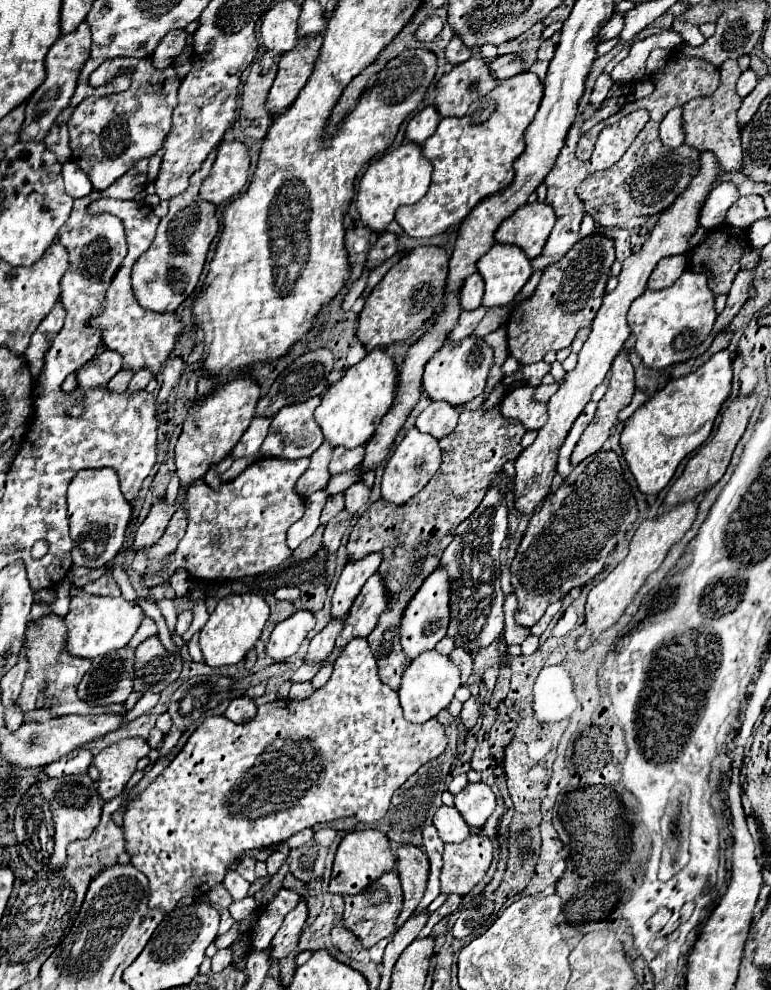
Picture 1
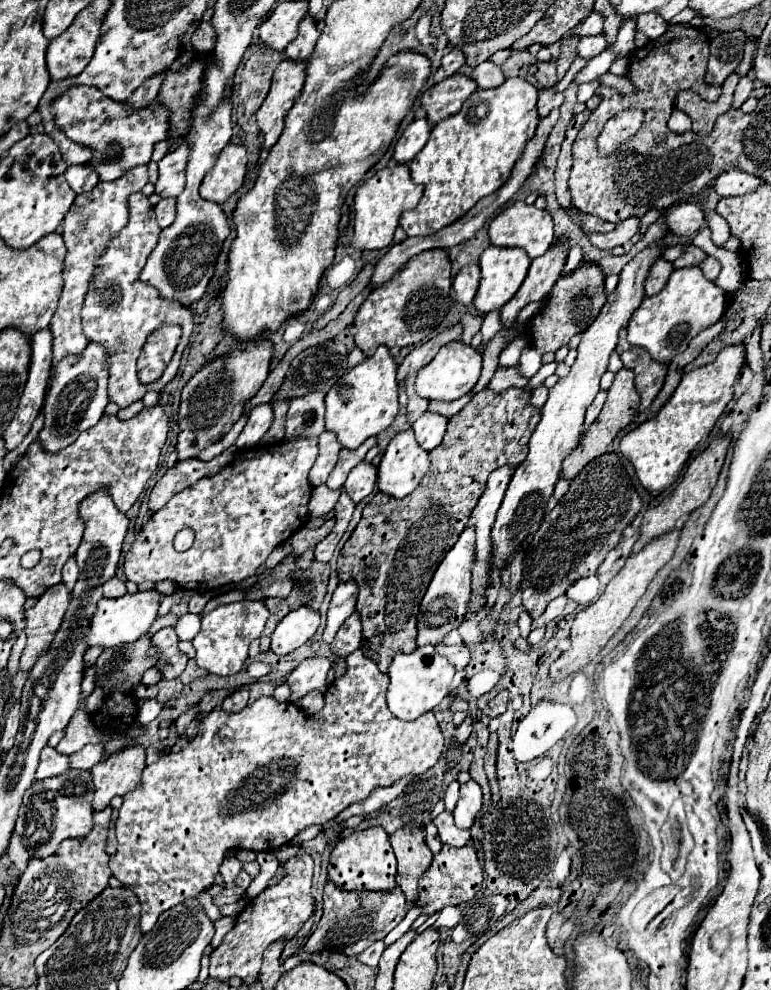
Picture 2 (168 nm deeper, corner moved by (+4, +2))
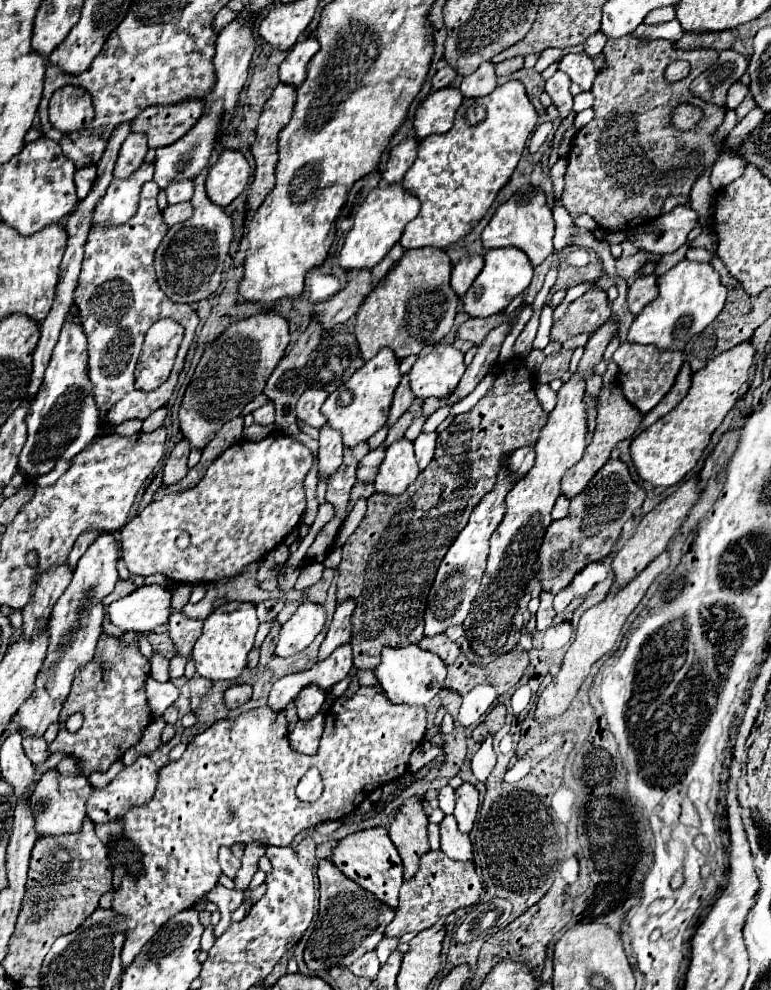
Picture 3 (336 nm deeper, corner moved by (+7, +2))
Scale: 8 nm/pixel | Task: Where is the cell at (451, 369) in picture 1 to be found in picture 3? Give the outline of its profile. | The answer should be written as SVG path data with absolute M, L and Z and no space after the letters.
M436 344L410 368L410 388L418 398L444 398L456 390L464 374L464 354L450 344Z

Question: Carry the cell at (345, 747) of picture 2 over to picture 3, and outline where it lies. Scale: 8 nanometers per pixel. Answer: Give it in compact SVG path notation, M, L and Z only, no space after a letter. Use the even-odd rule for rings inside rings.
M360 688L358 694L354 694L352 698L338 698L332 708L326 712L326 728L324 728L324 734L322 734L322 740L320 740L320 748L314 756L302 756L298 754L296 750L290 748L288 744L288 730L286 730L286 720L284 720L284 712L272 712L268 706L264 708L256 708L252 712L246 712L234 720L218 720L216 724L212 724L208 730L204 730L200 736L196 736L188 746L186 746L186 752L184 756L178 760L178 762L172 762L172 764L166 764L162 770L160 770L160 776L158 776L158 786L156 786L156 794L154 798L150 800L150 804L146 804L146 808L132 808L132 812L128 812L128 816L124 818L124 834L128 840L132 840L138 848L138 852L144 856L142 858L142 864L144 864L144 874L138 876L138 878L132 878L132 876L126 876L120 884L120 890L114 894L114 902L112 902L112 910L126 916L128 922L126 922L126 940L124 940L124 946L122 946L122 966L124 970L128 968L128 964L134 962L134 958L140 954L140 948L172 918L176 916L178 912L182 910L188 910L192 908L200 898L204 898L216 884L218 884L218 878L222 876L222 868L220 864L216 864L216 856L218 856L218 848L220 846L232 846L236 842L260 842L264 846L290 846L290 842L294 840L294 836L310 826L316 826L320 822L326 822L326 820L340 820L342 816L350 814L352 810L356 810L360 806L360 802L364 798L368 798L376 788L384 786L386 782L390 780L396 780L400 776L406 774L408 770L408 758L412 754L412 750L422 742L424 738L424 732L426 732L426 710L424 708L418 708L418 706L392 706L392 702L376 692L374 688ZM316 766L320 772L322 772L322 780L324 780L324 794L316 800L316 802L302 802L296 798L294 790L296 790L296 784L300 782L300 778L308 772L308 768Z

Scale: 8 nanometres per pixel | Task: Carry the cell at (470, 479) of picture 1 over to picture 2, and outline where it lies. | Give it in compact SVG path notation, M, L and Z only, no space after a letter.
M507 388L503 394L495 394L491 390L481 390L479 394L475 394L471 398L471 402L461 408L453 418L449 418L449 424L447 424L447 432L445 432L445 438L443 442L431 450L431 468L427 472L427 476L421 480L419 488L411 494L411 496L405 496L401 500L393 498L393 496L387 496L387 494L381 494L377 492L373 496L373 500L363 508L363 516L357 524L357 528L353 530L351 538L345 542L339 558L337 558L337 574L339 574L339 580L347 582L347 580L355 580L357 586L359 586L359 600L357 600L357 612L361 614L361 622L363 622L363 636L365 636L365 644L363 644L363 652L367 658L375 660L379 670L381 672L387 672L391 662L393 662L393 656L395 654L411 654L417 646L415 646L415 628L417 628L417 612L419 612L419 604L421 604L421 598L423 598L423 592L427 590L427 584L431 582L431 576L435 572L435 568L439 566L439 560L443 560L443 556L447 554L447 548L451 548L451 544L455 544L455 540L459 538L459 532L463 532L465 528L465 522L467 522L467 516L471 514L471 510L475 508L479 496L483 494L483 488L487 484L487 478L493 470L497 468L503 468L503 466L519 466L525 456L527 456L527 442L537 426L537 422L541 420L541 414L529 406L529 392L527 390L521 390L521 388Z

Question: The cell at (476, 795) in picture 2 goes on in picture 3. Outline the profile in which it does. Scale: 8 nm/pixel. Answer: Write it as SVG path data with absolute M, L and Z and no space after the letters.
M464 782L456 790L456 810L454 810L454 818L458 822L460 832L470 832L472 830L476 814L478 814L478 806L480 806L478 790L470 782Z

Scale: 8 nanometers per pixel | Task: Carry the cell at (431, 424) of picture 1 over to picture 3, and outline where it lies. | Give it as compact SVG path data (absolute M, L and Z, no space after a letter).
M436 432L430 434L420 434L414 440L414 450L416 450L416 460L418 460L418 468L420 472L430 464L430 460L434 458L434 448L436 448Z

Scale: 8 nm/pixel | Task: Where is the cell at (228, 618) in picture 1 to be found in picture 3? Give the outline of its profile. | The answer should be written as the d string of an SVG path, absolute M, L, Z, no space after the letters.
M226 602L216 608L206 620L202 636L196 640L192 658L196 662L196 672L208 680L234 680L246 668L246 656L254 646L254 636L258 630L256 606L250 602Z

